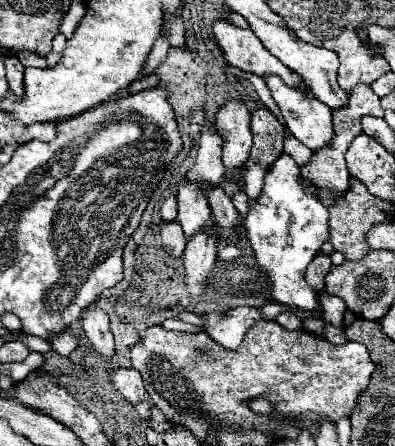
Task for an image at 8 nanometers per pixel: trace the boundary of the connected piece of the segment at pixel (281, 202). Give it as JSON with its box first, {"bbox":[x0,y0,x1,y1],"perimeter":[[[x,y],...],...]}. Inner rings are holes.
{"bbox":[244,153,328,311],"perimeter":[[[282,153],[272,165],[272,171],[266,175],[264,189],[250,207],[244,227],[258,265],[268,271],[268,297],[282,305],[296,305],[300,309],[312,311],[318,307],[316,293],[310,285],[306,285],[304,273],[310,261],[318,255],[322,243],[328,239],[328,209],[312,195],[304,195],[298,179],[300,167],[288,153]]]}

